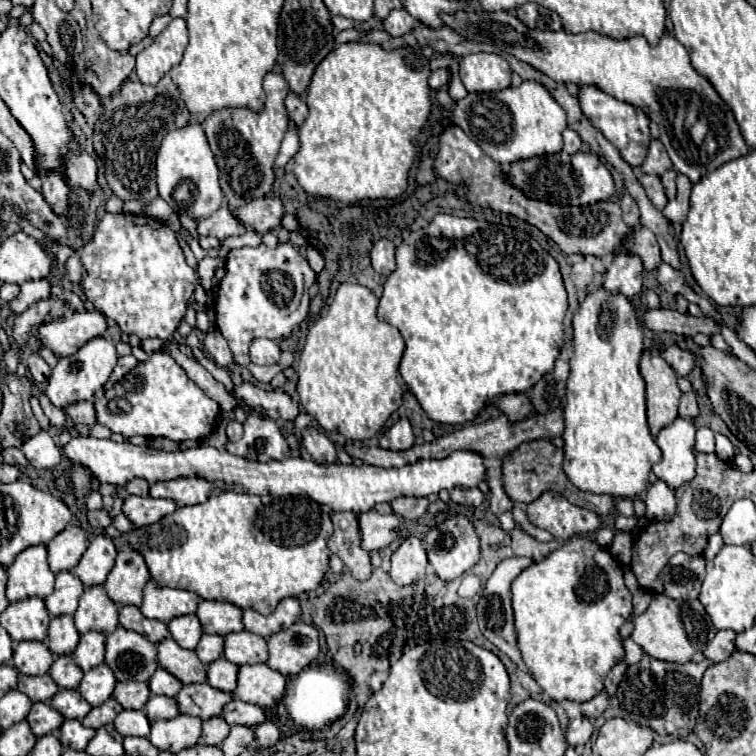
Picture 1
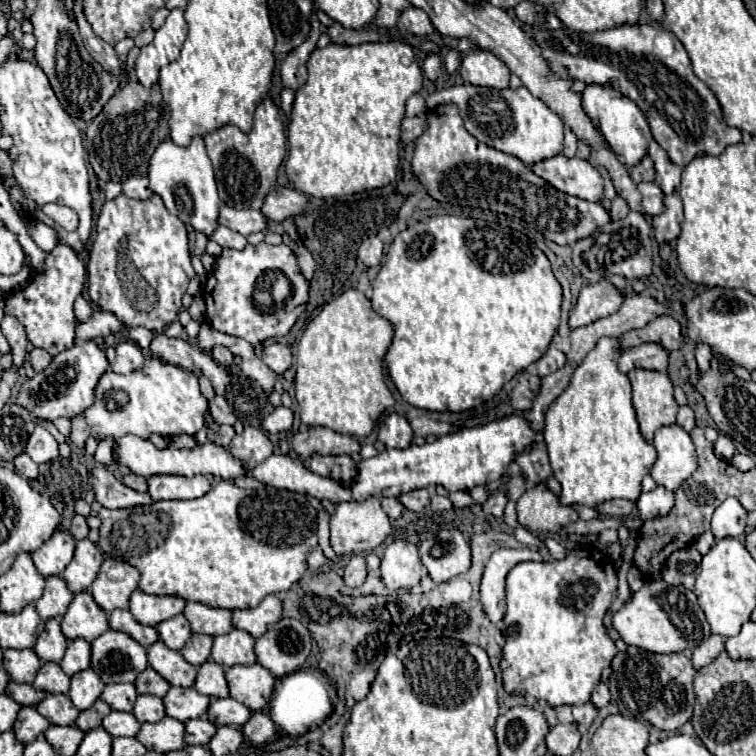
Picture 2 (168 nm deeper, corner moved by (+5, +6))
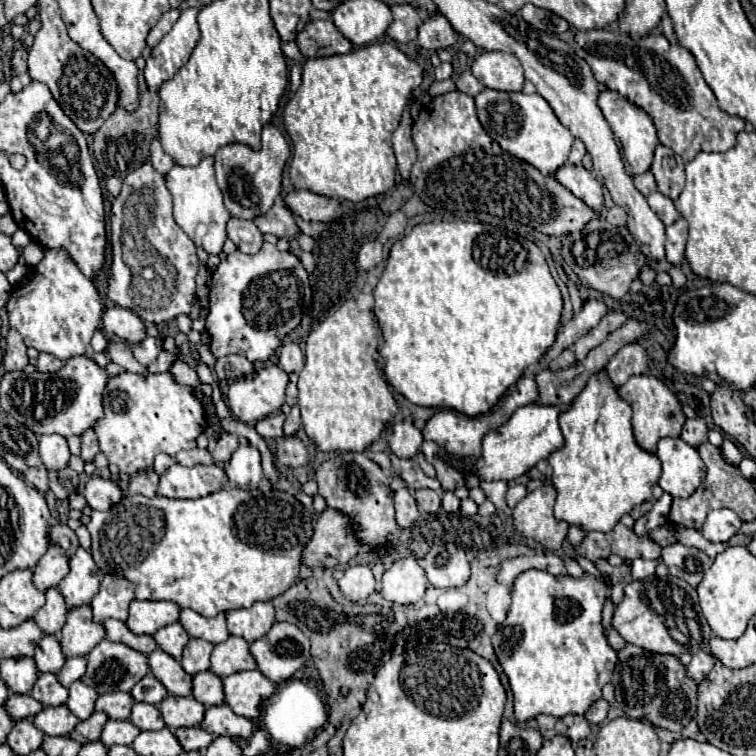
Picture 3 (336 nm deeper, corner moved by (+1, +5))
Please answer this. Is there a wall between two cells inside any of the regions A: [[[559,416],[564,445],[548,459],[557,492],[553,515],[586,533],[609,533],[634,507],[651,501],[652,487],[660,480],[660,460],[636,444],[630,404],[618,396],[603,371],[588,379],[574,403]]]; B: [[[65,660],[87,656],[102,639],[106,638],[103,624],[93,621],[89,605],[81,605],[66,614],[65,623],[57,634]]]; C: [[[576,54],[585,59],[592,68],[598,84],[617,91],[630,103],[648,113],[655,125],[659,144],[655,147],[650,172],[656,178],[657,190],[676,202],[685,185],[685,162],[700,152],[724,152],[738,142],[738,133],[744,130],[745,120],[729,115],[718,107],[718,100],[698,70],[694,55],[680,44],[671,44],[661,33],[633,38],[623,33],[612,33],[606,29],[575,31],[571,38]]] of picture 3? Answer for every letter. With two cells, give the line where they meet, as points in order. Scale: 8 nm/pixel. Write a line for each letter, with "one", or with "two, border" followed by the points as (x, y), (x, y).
A: one
B: one
C: two, border (659, 144), (664, 144), (673, 150), (684, 162)

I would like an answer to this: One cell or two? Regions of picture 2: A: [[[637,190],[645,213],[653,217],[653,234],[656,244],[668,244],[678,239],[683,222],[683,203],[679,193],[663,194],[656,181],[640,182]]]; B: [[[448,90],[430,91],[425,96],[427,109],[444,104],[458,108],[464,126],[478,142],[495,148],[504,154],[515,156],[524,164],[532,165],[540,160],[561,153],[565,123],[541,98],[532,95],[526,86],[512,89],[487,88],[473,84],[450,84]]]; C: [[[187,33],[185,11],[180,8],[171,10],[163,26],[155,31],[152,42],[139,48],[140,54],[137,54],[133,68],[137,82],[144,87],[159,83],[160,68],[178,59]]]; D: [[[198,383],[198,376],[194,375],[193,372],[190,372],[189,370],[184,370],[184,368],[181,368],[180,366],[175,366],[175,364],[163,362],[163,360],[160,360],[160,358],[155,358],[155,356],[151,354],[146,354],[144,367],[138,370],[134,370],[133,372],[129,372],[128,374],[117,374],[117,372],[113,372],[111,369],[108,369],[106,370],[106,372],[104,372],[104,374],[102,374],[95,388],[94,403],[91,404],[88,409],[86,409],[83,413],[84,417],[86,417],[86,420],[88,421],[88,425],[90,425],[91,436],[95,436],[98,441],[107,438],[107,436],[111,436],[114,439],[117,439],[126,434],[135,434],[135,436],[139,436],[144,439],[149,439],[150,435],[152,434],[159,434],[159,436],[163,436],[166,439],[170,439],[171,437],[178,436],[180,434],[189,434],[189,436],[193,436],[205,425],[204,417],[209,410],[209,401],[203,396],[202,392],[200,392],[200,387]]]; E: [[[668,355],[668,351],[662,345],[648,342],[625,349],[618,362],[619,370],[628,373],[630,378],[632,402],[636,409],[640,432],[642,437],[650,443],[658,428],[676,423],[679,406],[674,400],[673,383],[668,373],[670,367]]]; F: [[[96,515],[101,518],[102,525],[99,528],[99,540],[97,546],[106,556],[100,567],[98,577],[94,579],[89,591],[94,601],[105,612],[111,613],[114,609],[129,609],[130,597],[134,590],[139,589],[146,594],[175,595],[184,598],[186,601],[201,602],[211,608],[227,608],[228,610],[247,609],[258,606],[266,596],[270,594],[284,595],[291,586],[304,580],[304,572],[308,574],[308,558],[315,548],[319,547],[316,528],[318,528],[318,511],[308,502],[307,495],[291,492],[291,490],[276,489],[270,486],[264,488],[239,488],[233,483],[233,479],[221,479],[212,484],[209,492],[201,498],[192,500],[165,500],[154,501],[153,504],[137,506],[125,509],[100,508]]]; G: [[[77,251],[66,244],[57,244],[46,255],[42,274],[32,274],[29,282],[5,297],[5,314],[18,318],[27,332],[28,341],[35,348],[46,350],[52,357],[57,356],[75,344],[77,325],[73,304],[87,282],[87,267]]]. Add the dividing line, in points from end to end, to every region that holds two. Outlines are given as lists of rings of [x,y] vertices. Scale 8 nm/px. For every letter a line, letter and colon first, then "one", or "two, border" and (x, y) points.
A: two, border (665, 195), (662, 198), (664, 209), (653, 217)
B: one
C: one
D: one
E: two, border (627, 372), (634, 367), (667, 372)
F: two, border (106, 556), (108, 554), (133, 565), (140, 575), (137, 583), (138, 588)
G: one

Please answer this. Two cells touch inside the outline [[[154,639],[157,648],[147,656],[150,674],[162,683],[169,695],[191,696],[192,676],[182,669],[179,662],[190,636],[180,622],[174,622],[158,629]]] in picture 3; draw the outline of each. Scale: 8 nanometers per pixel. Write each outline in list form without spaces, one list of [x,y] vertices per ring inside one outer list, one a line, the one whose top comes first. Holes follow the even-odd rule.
[[[174,622],[166,627],[161,627],[154,633],[157,649],[161,649],[167,655],[174,657],[176,661],[180,661],[183,649],[190,640],[190,636],[180,625],[180,622]]]
[[[155,649],[147,656],[150,674],[164,686],[169,695],[188,697],[192,694],[192,676],[188,675],[179,661],[161,649]]]

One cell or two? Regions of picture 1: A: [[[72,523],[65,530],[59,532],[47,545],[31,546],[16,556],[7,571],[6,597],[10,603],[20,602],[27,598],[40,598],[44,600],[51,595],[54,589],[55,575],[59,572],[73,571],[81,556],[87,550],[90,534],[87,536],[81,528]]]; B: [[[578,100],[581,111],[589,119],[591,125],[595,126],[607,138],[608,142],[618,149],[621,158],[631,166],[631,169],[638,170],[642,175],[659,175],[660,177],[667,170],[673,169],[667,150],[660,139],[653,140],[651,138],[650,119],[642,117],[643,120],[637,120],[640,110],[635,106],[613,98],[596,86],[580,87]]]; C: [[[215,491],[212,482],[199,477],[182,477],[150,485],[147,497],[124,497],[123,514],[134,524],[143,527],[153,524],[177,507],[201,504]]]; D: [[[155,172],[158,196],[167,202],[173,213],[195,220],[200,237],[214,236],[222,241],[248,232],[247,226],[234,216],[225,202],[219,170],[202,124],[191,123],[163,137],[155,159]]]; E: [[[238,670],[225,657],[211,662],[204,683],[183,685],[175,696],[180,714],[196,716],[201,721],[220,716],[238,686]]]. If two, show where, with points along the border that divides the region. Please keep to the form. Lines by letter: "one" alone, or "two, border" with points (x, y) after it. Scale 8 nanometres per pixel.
A: two, border (46, 545), (46, 561), (48, 567), (55, 574)
B: two, border (652, 139), (646, 155), (638, 170)
C: two, border (149, 495), (155, 498), (171, 499), (178, 506)
D: two, border (224, 201), (212, 213), (197, 223)
E: two, border (206, 680), (213, 687), (231, 694)

